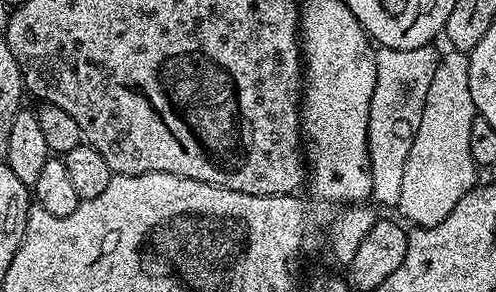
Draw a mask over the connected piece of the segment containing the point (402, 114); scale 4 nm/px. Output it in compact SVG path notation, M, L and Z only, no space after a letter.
M434 45L422 46L417 49L385 49L380 47L375 54L375 64L377 66L377 84L374 85L373 100L370 101L370 114L369 114L369 136L367 143L369 144L370 156L370 171L373 177L373 188L371 189L372 201L375 201L383 206L391 206L391 208L398 207L401 198L401 183L402 175L405 173L405 163L408 160L409 151L412 148L413 137L417 134L417 128L420 127L422 113L425 108L426 97L429 94L429 87L433 84L433 77L437 70L437 64L441 57L440 51L435 50Z

